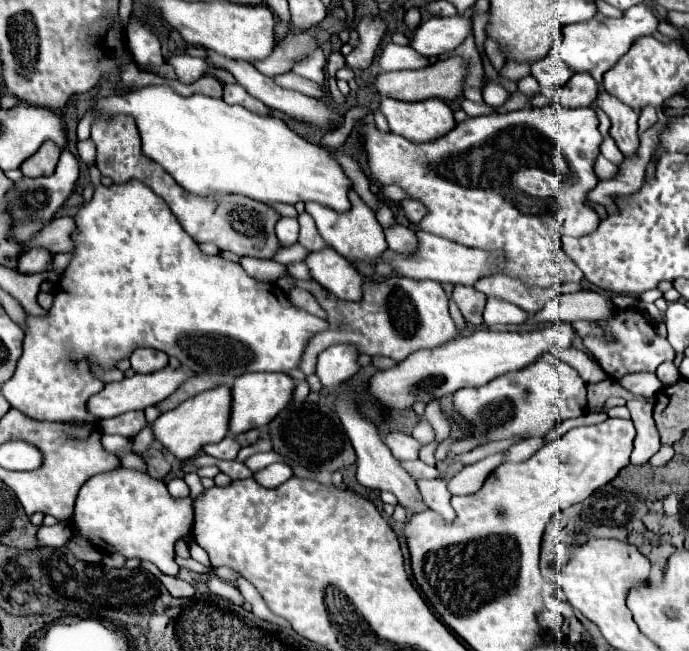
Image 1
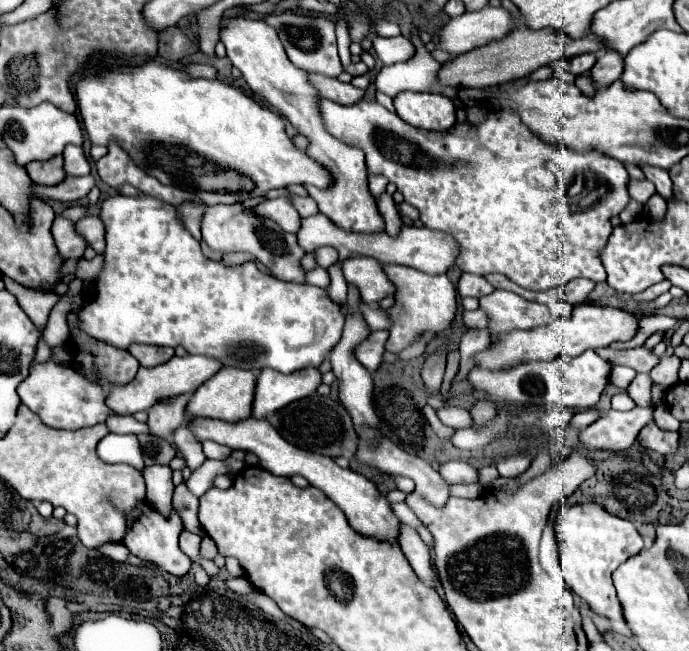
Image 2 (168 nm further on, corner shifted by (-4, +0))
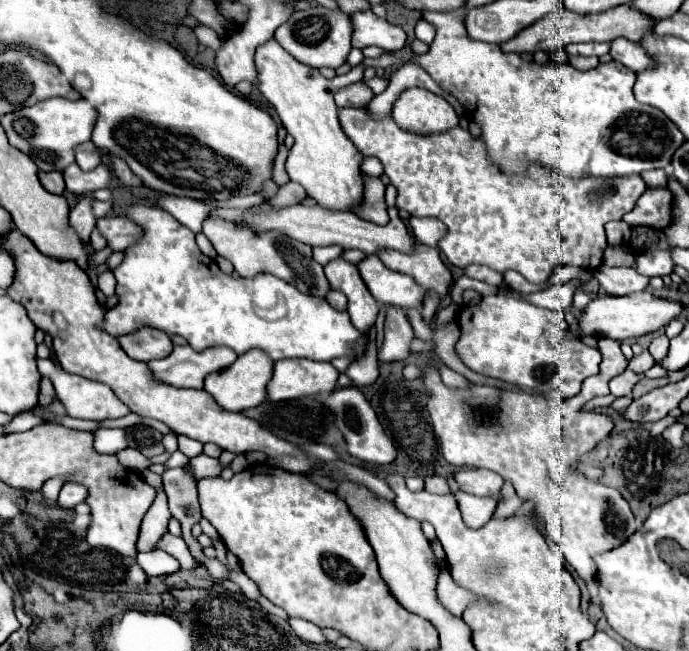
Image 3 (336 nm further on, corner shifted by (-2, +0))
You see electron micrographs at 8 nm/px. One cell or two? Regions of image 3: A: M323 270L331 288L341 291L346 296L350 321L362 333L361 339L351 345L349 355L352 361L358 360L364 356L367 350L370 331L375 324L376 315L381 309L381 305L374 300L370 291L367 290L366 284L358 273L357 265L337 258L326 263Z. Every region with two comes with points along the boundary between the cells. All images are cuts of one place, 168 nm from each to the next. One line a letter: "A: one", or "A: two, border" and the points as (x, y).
A: one

